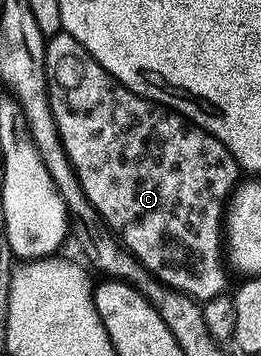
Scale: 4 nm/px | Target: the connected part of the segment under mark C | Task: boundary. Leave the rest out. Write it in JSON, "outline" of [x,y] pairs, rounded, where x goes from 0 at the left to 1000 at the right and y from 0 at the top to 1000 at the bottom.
{"outline":[[[234,84],[222,98],[195,104],[169,129],[169,194],[184,222],[184,284],[192,309],[207,320],[207,343],[222,354],[222,376],[245,419],[261,433],[261,449],[276,458],[276,472],[291,480],[307,520],[352,576],[375,590],[375,601],[398,615],[398,626],[429,643],[452,666],[464,688],[521,722],[521,733],[563,764],[582,767],[602,787],[670,812],[674,820],[705,820],[755,848],[816,843],[824,831],[847,829],[862,812],[858,758],[851,742],[851,615],[866,601],[866,565],[881,542],[912,514],[912,463],[904,449],[805,376],[789,360],[755,360],[728,337],[709,337],[682,315],[663,315],[655,303],[632,303],[625,292],[602,292],[594,281],[563,270],[510,270],[487,247],[444,233],[398,188],[379,180],[360,160],[284,104],[253,87]]]}

